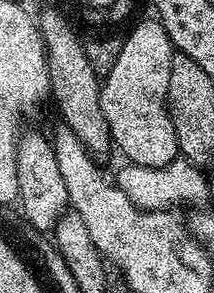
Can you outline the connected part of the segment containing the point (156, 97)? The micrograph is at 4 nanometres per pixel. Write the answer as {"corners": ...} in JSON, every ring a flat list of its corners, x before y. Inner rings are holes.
{"corners":[[157,18,142,20,130,33,125,33,122,49,116,62,112,66,112,70,105,73,104,79,101,81,100,106,104,110,104,118,108,122,113,147,119,148,127,156,125,159,131,164,159,168,168,166,173,160,179,159,176,130,172,126,170,111,166,108,168,74,175,51,161,20]]}

